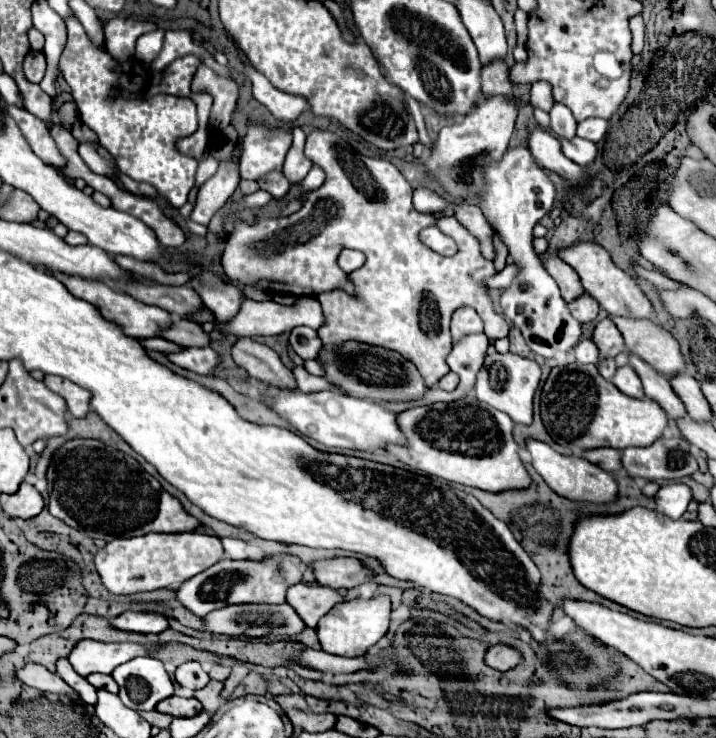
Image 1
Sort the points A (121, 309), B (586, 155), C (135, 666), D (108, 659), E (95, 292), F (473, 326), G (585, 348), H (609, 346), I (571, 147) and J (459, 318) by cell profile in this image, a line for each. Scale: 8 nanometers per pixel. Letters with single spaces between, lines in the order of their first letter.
A E
B I
C
D
F J
G
H

